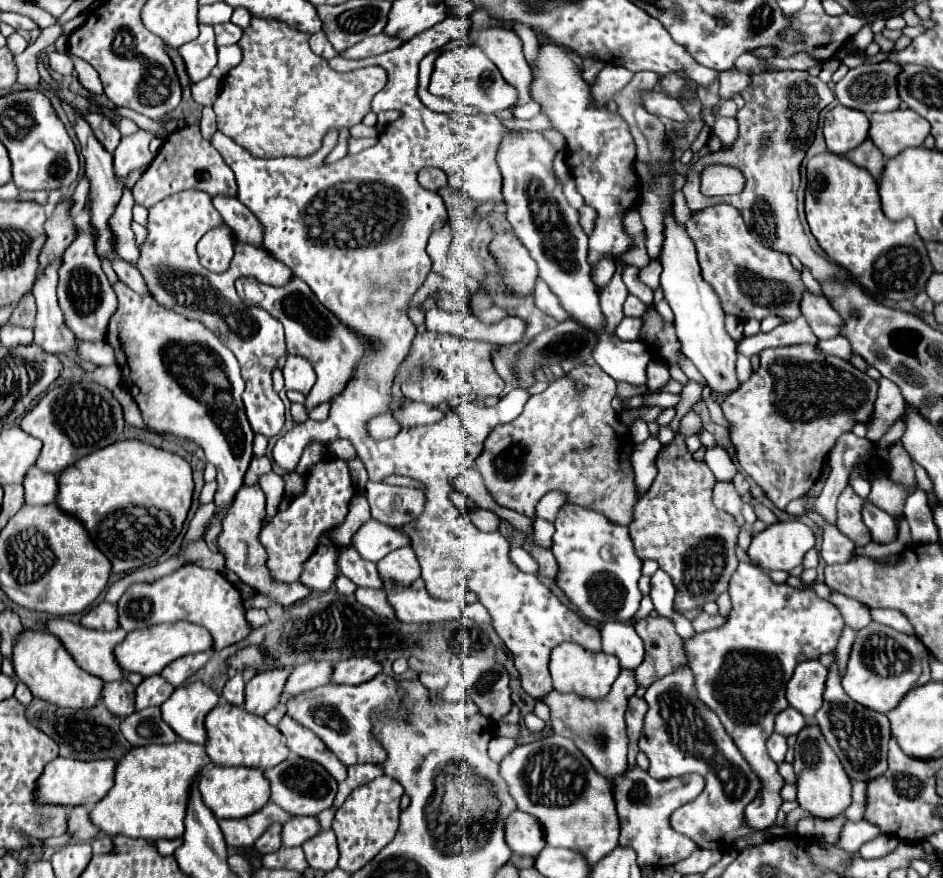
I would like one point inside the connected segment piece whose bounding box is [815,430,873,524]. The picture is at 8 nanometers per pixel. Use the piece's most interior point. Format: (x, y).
(848, 449)

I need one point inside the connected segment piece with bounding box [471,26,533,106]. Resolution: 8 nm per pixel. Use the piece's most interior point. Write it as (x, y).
(503, 46)

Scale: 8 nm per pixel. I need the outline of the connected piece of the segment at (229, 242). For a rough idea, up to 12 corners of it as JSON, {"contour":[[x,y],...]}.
{"contour":[[229,226],[207,232],[199,244],[199,262],[223,272],[233,258]]}

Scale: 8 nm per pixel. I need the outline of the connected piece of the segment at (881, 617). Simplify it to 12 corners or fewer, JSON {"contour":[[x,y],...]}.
{"contour":[[871,610],[879,624],[887,624],[899,632],[915,634],[909,620],[897,610]]}

